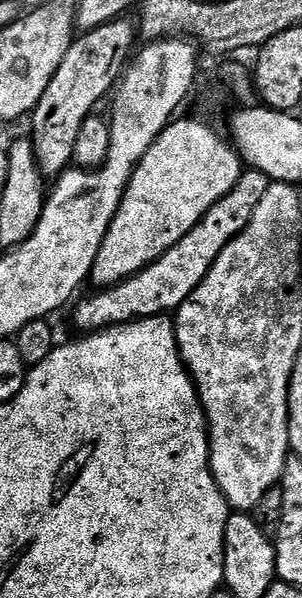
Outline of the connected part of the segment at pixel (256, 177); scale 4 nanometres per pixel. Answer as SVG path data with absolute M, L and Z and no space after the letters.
M248 168L241 179L237 179L233 191L217 199L217 203L213 203L213 207L209 207L207 214L199 220L197 227L193 227L193 231L181 239L181 243L173 243L165 255L145 266L140 273L127 277L118 285L100 288L95 291L99 293L85 298L75 309L75 325L80 329L80 334L90 335L140 317L162 317L168 311L179 309L181 303L185 303L185 299L189 299L197 287L201 287L201 279L209 275L209 269L213 263L217 263L221 251L225 251L227 244L241 235L245 227L249 227L249 219L253 219L253 211L257 211L261 199L265 199L265 191L269 191L271 182L271 178L266 177L260 169Z

